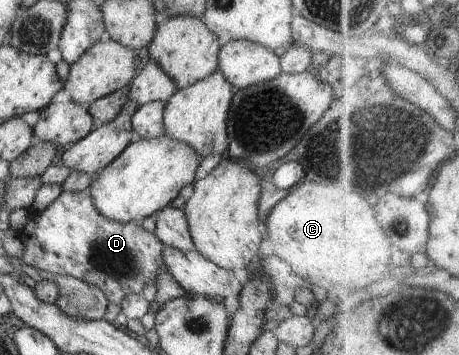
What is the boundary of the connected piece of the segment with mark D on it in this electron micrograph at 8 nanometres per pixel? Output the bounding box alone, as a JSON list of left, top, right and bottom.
[19,190,168,305]

